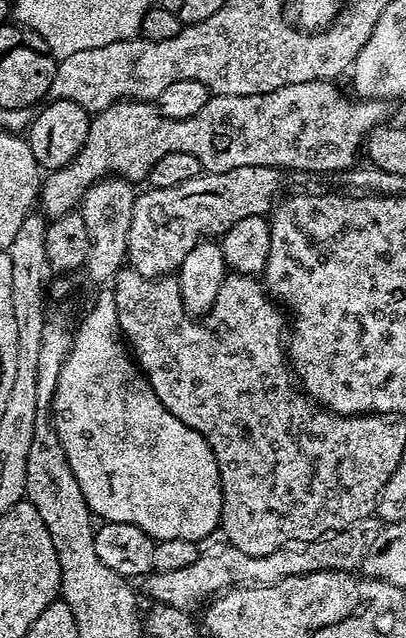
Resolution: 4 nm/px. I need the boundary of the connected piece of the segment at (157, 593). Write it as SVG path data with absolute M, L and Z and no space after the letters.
M374 515L365 517L361 521L351 523L345 529L338 529L323 537L317 537L314 541L292 541L275 551L271 555L247 555L247 551L239 551L235 546L225 543L222 549L213 549L210 553L202 552L191 563L191 567L182 567L179 571L154 571L144 578L145 593L150 597L150 602L158 605L170 605L176 609L193 611L193 608L204 606L214 595L224 593L227 589L236 589L251 584L274 585L288 577L295 575L307 575L308 573L343 573L353 571L360 566L365 557L367 546L381 534L383 522L380 517Z

